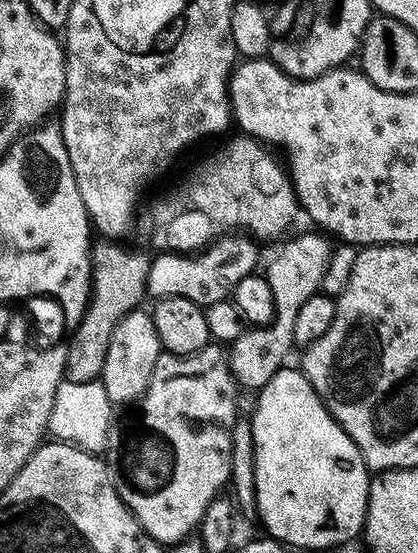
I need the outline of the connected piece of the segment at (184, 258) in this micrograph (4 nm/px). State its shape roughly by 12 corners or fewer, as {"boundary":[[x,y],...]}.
{"boundary":[[226,233],[197,253],[158,253],[155,300],[227,298],[255,274],[249,234]]}

